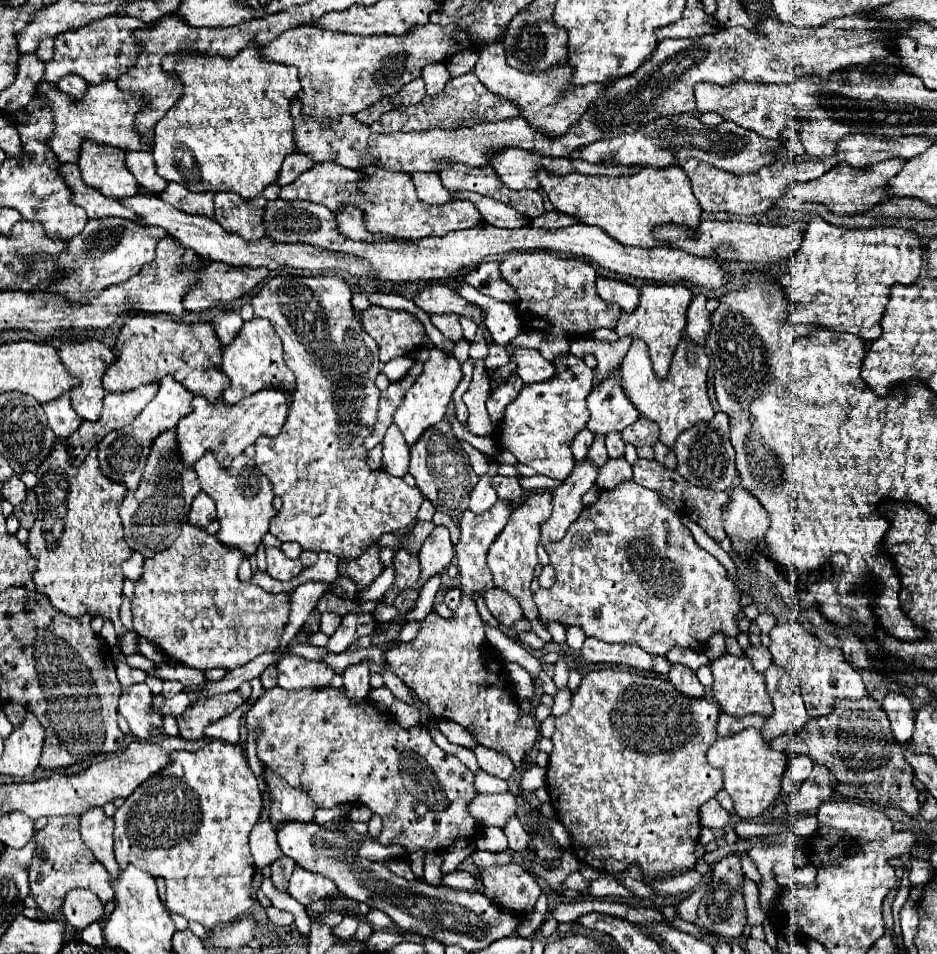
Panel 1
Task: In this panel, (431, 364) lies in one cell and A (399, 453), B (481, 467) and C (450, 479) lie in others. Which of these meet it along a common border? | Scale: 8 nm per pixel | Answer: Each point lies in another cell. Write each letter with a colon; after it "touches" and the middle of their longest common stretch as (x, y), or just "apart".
A: touches (401, 433)
B: apart
C: touches (428, 427)

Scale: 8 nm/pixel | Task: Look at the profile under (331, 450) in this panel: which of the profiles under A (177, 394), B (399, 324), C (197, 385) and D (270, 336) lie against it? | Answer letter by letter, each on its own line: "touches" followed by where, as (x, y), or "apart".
A: apart
B: touches (378, 353)
C: apart
D: touches (282, 348)

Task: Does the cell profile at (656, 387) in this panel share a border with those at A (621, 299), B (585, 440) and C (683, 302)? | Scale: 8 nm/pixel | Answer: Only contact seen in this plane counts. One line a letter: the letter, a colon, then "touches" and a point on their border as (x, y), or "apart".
A: apart
B: apart
C: touches (651, 360)

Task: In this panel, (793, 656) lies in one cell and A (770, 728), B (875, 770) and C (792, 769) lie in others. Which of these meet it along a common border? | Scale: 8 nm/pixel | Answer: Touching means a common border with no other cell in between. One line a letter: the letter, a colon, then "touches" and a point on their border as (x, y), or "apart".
A: touches (802, 697)
B: touches (820, 716)
C: apart

